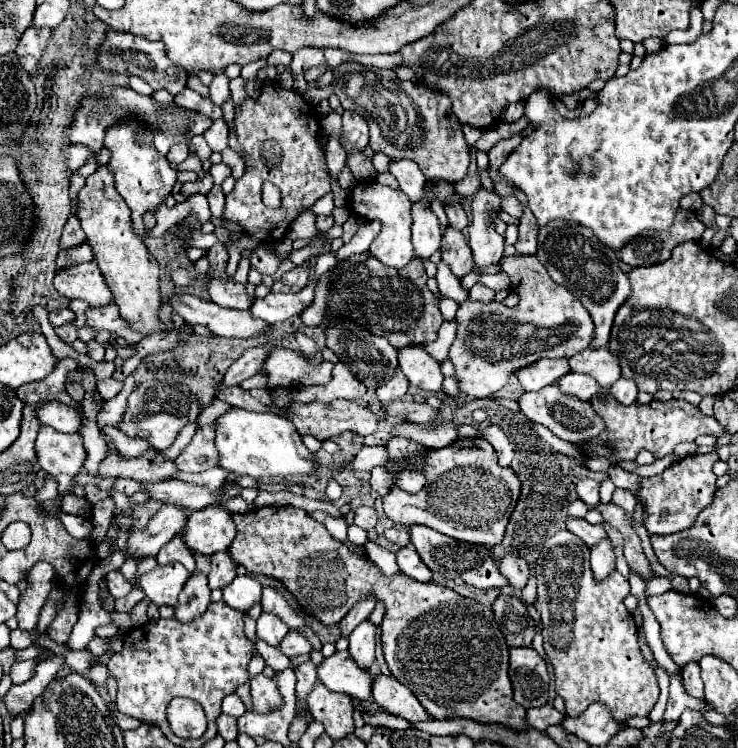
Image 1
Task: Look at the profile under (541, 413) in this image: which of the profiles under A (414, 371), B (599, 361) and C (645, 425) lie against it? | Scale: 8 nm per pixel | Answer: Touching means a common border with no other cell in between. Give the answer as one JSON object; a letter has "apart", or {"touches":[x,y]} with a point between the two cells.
{"A":"apart","B":"apart","C":{"touches":[601,418]}}

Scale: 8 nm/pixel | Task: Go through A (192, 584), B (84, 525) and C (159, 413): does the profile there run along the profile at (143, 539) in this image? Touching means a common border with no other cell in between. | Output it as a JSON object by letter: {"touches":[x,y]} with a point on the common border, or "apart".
{"A":"apart","B":"apart","C":"apart"}

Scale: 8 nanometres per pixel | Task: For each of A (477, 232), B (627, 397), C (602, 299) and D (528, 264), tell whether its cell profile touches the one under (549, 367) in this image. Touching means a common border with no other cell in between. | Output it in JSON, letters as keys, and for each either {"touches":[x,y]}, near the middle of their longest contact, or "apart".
{"A":"apart","B":"apart","C":"apart","D":{"touches":[539,359]}}

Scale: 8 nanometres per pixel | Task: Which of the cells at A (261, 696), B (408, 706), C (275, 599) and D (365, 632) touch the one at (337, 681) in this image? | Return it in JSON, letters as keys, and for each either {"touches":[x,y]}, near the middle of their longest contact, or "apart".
{"A":"apart","B":{"touches":[371,685]},"C":"apart","D":{"touches":[356,662]}}

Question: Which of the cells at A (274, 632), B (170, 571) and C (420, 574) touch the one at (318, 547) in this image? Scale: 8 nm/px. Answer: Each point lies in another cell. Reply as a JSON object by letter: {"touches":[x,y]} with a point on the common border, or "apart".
{"A":"apart","B":"apart","C":{"touches":[414,579]}}

